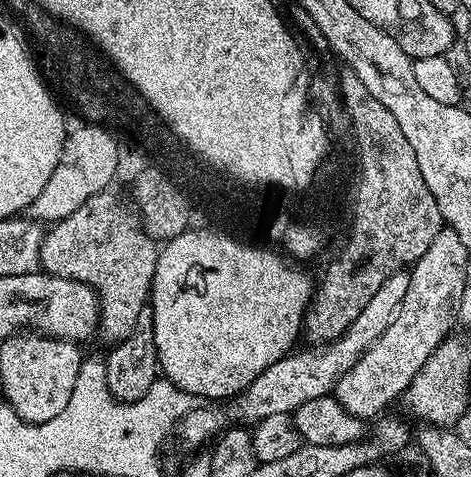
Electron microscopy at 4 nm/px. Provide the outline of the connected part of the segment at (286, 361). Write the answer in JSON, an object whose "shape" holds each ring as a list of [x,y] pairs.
{"shape":[[[409,270],[392,273],[392,277],[388,277],[388,281],[380,285],[376,297],[372,297],[372,301],[364,305],[360,317],[356,317],[356,321],[336,341],[307,346],[307,351],[295,350],[276,361],[276,365],[268,365],[268,369],[264,369],[264,373],[260,373],[260,377],[256,377],[252,385],[248,385],[242,394],[234,396],[225,405],[195,405],[179,421],[176,439],[186,447],[202,447],[206,442],[209,444],[215,437],[222,435],[231,424],[253,425],[264,417],[290,415],[300,405],[304,405],[304,401],[313,401],[316,397],[331,394],[340,377],[344,377],[344,373],[348,373],[348,369],[356,365],[356,361],[360,361],[372,341],[376,341],[376,337],[380,337],[380,333],[384,333],[388,325],[392,325],[392,317],[396,317],[404,301],[404,293],[408,293],[409,280]]]}

